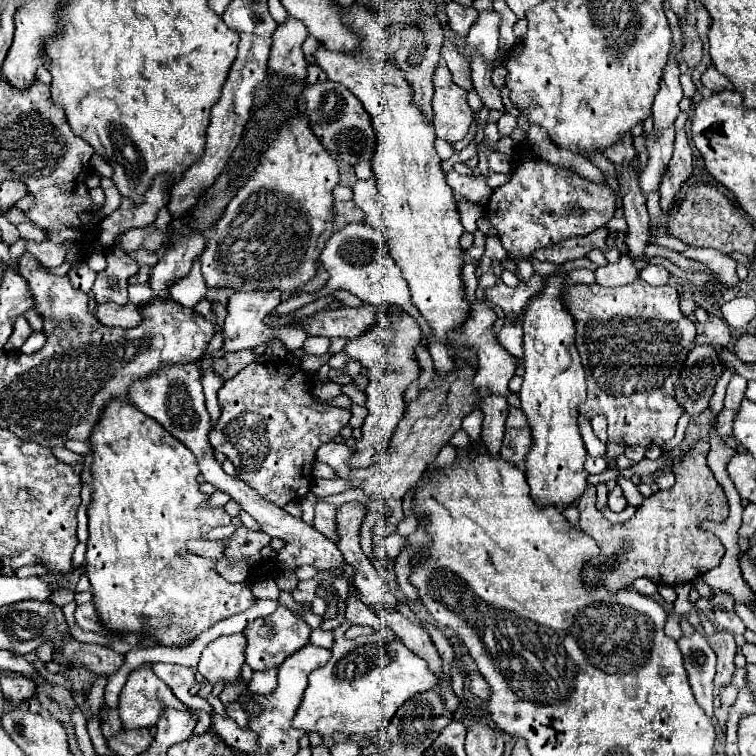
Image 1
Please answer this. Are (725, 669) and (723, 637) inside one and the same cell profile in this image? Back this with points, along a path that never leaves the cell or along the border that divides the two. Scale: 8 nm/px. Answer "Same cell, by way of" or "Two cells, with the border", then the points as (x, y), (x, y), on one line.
Same cell, by way of (726, 668)

